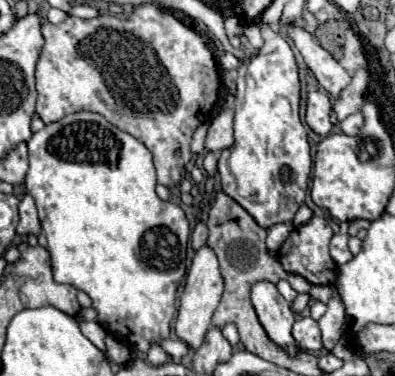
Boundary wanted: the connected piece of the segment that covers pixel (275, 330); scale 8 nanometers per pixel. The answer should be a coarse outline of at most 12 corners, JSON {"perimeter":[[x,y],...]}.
{"perimeter":[[276,284],[252,286],[252,306],[278,346],[294,354],[294,312]]}

